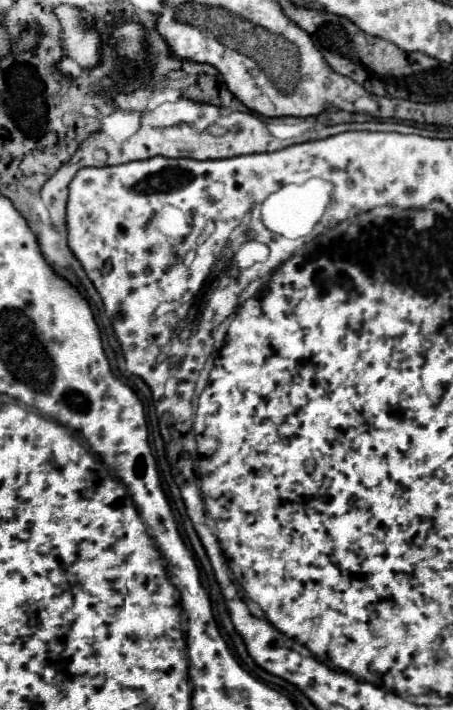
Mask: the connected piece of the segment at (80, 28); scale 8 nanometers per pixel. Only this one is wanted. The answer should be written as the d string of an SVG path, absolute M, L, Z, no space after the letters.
M71 5L55 7L55 15L61 21L65 33L65 55L79 63L83 69L95 67L99 63L101 37L97 31L89 29L81 19L81 11Z

